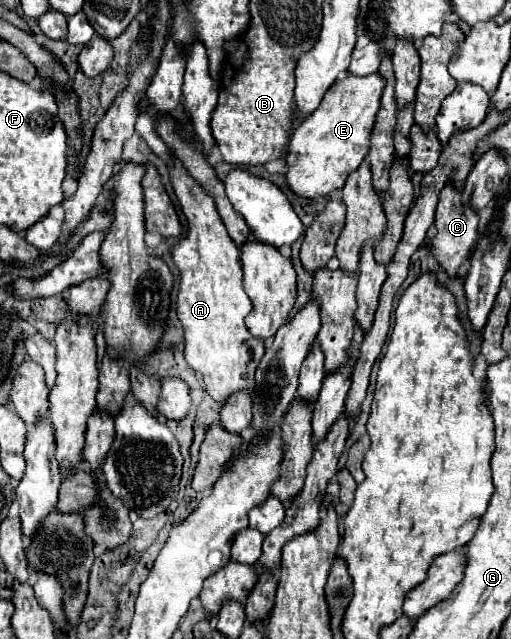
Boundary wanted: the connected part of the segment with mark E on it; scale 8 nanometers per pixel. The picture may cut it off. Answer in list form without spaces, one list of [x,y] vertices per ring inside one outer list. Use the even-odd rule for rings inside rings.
[[[378,73],[366,77],[342,77],[324,95],[322,103],[310,117],[296,125],[286,153],[286,185],[292,193],[318,199],[328,197],[334,189],[342,189],[348,173],[358,169],[370,151],[370,129],[378,113],[384,79]]]

